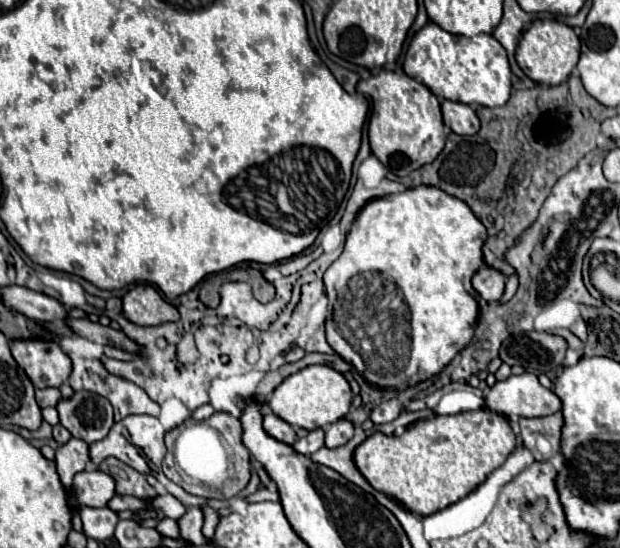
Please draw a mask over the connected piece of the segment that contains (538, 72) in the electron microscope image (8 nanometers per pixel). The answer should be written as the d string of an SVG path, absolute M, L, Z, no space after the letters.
M534 20L532 26L522 34L516 50L516 62L520 70L540 84L556 86L564 82L572 68L578 64L580 58L580 40L574 34L574 30L562 22L556 20Z

